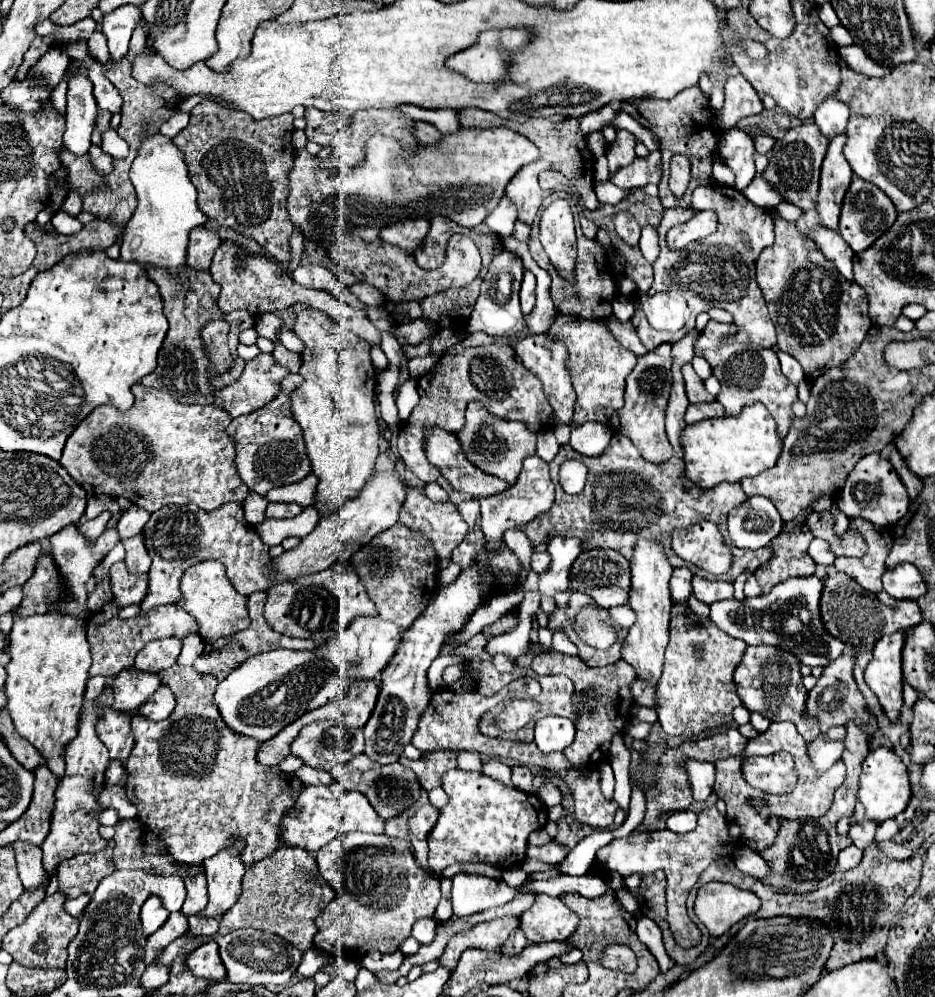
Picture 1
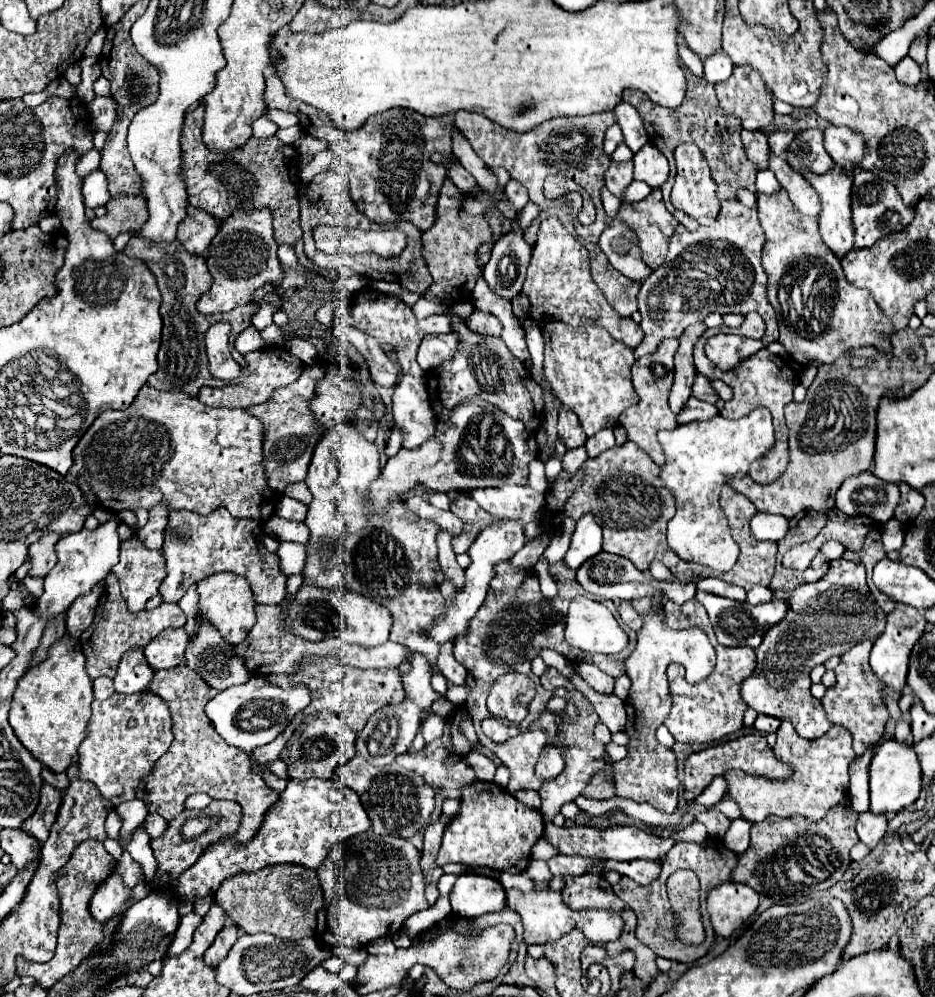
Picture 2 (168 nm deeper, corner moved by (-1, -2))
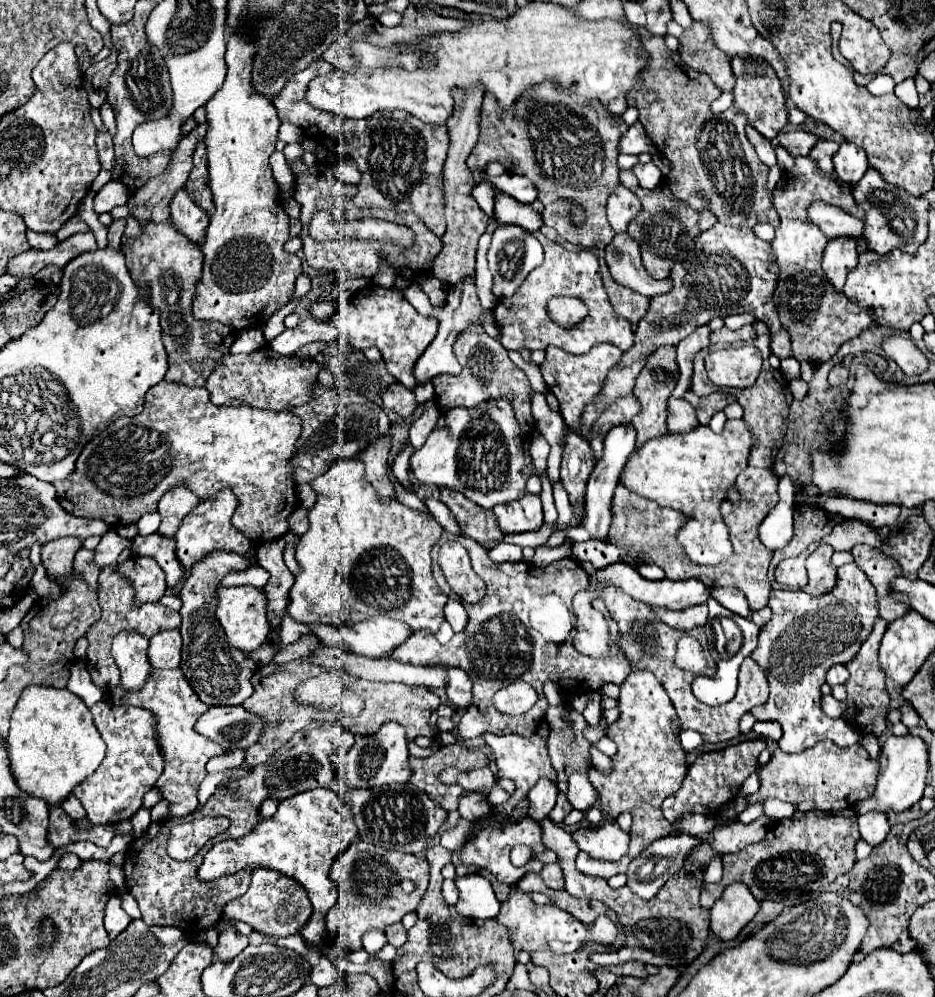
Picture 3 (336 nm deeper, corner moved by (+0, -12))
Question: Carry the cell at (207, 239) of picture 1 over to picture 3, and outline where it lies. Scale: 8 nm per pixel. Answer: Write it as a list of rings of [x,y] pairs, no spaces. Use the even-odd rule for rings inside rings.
[[[180,189],[172,203],[172,223],[178,229],[178,233],[182,233],[190,243],[194,245],[202,245],[204,237],[206,237],[206,229],[208,229],[208,213],[198,209],[198,205],[194,205],[188,197],[188,193],[184,189]]]

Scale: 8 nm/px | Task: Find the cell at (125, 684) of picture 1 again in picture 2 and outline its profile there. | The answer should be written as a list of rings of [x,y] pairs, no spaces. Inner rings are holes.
[[[143,649],[127,651],[119,661],[115,675],[115,691],[117,693],[141,693],[153,679],[153,669],[147,663]]]

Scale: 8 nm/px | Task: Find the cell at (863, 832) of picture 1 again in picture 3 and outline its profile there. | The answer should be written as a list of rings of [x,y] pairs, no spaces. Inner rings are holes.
[[[866,813],[866,815],[858,815],[858,827],[860,827],[860,835],[862,839],[876,847],[880,845],[888,831],[890,831],[890,825],[886,821],[886,815],[884,813]]]

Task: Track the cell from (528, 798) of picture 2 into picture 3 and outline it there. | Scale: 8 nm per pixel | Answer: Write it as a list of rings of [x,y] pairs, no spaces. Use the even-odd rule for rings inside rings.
[[[544,817],[538,821],[542,829],[542,843],[546,849],[552,849],[558,855],[558,865],[564,871],[566,879],[566,891],[574,897],[580,899],[598,899],[600,903],[608,905],[610,909],[616,911],[618,921],[626,929],[626,943],[618,949],[618,953],[594,953],[590,959],[592,963],[600,967],[610,967],[610,965],[620,965],[626,961],[646,961],[650,965],[658,967],[686,967],[690,965],[704,949],[708,933],[710,933],[710,913],[700,905],[700,891],[704,887],[704,873],[706,865],[700,863],[684,863],[684,867],[674,873],[666,885],[654,895],[650,901],[642,901],[640,897],[634,897],[628,887],[612,889],[606,879],[592,877],[578,873],[574,867],[574,859],[578,853],[578,847],[574,845],[574,839],[568,831],[564,831],[560,825],[552,823],[552,819]]]

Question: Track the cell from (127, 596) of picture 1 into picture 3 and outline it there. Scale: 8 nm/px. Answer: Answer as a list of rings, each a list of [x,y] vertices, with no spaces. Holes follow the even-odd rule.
[[[130,557],[128,561],[116,565],[120,577],[126,577],[134,589],[136,605],[154,603],[166,593],[166,579],[162,569],[150,557]]]

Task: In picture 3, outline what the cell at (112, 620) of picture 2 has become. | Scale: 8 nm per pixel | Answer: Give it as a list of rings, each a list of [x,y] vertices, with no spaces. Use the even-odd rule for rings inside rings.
[[[114,567],[102,569],[98,581],[100,581],[98,601],[100,601],[102,615],[86,631],[86,639],[90,641],[90,647],[88,647],[88,653],[86,653],[86,667],[88,667],[96,687],[100,687],[104,691],[112,691],[112,689],[118,687],[120,682],[119,669],[114,659],[112,659],[112,653],[110,653],[114,637],[120,631],[136,631],[136,633],[140,633],[140,635],[150,639],[150,637],[154,637],[156,633],[160,633],[164,629],[180,629],[180,613],[172,611],[168,607],[162,607],[160,603],[146,603],[146,605],[136,607],[134,605],[134,591],[130,589],[130,585],[124,579],[118,577]]]

